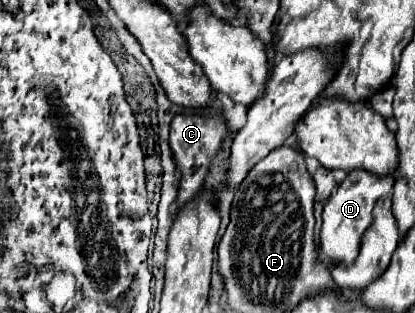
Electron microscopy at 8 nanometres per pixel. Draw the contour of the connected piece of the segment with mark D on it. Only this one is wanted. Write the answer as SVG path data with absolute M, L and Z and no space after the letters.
M351 172L339 184L337 192L327 200L323 210L323 228L321 228L321 256L333 264L351 264L359 256L361 238L367 228L373 224L375 204L393 192L393 180L379 180L369 172Z

